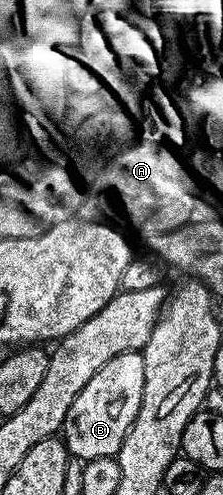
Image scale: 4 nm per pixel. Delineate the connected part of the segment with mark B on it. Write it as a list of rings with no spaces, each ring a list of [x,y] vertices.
[[[141,352],[119,354],[95,370],[91,382],[79,390],[75,402],[71,402],[71,410],[67,410],[63,439],[70,457],[82,462],[116,457],[123,446],[123,438],[127,438],[127,430],[131,430],[135,422],[135,414],[139,414],[144,381],[145,357]]]

